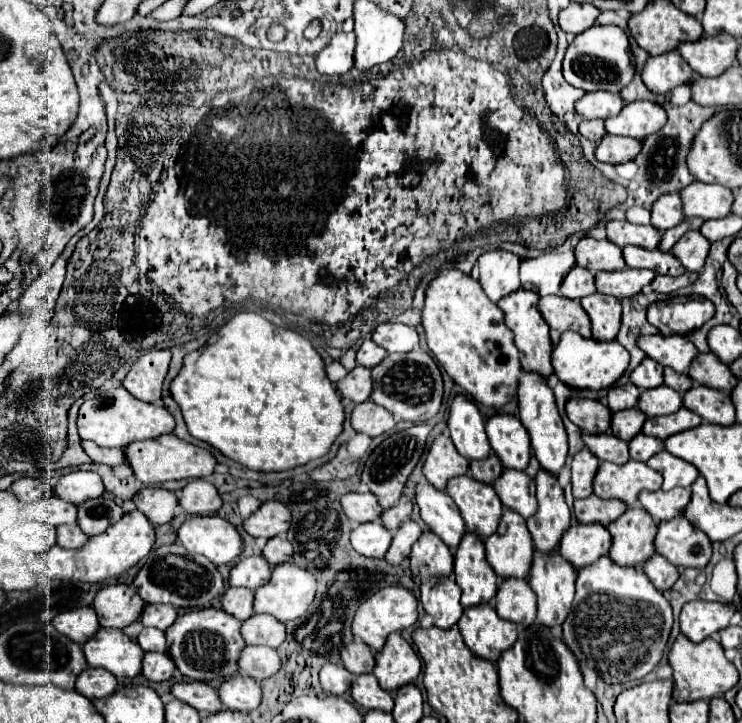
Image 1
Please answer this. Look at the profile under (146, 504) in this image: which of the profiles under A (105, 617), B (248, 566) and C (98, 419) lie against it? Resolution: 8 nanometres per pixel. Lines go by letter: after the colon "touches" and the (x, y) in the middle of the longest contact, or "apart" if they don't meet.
A: apart
B: apart
C: apart

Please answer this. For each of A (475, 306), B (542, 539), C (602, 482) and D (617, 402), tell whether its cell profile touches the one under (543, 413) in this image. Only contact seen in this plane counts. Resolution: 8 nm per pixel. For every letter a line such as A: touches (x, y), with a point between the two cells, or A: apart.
A: touches (518, 382)
B: touches (548, 470)
C: apart
D: apart

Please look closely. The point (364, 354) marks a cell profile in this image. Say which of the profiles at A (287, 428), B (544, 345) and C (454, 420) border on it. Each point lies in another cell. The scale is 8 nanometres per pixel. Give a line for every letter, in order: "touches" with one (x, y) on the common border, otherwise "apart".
A: apart
B: apart
C: apart

